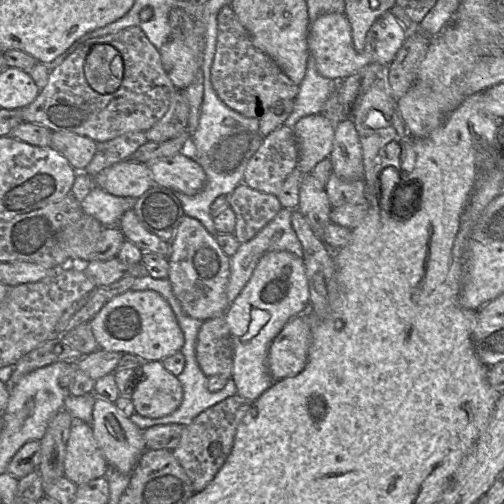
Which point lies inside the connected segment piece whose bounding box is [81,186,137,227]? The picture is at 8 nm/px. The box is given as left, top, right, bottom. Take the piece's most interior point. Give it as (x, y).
(108, 209)

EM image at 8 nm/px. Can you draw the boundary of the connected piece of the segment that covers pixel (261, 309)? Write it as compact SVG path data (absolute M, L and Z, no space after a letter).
M288 251L264 254L251 278L225 312L233 340L232 379L237 394L254 402L273 384L268 369L270 344L293 317L309 313L309 287L303 258Z

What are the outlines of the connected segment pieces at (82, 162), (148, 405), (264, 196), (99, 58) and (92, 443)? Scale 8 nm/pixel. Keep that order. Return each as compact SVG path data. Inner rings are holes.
M52 132L52 145L76 171L85 171L96 152L96 143L89 137L71 132Z
M143 361L143 375L131 399L134 413L147 418L161 418L175 412L183 400L183 388L177 376L166 370L161 361Z
M240 183L229 195L229 206L236 215L235 237L240 243L251 240L282 209L277 196Z
M109 44L95 45L86 57L84 73L94 91L100 94L116 92L124 75L120 52Z
M75 421L66 446L64 476L76 485L82 485L105 477L108 467L92 427L83 421Z

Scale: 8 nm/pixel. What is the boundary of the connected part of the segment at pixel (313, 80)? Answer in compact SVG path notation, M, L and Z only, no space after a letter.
M309 54L305 76L299 85L292 112L284 125L293 128L302 117L320 114L326 100L337 90L339 82L320 75L314 58Z

